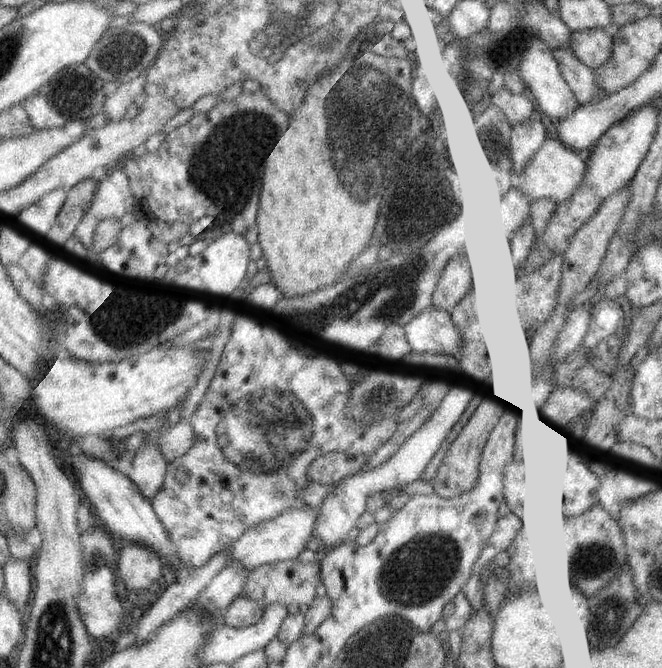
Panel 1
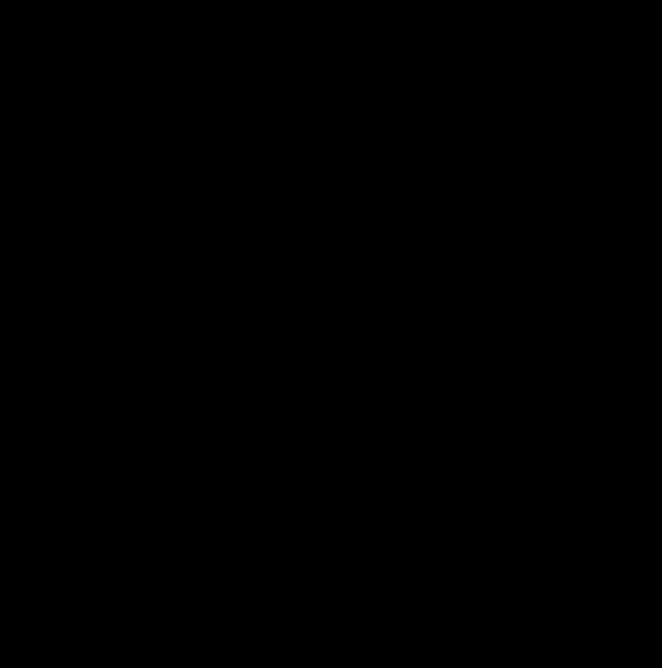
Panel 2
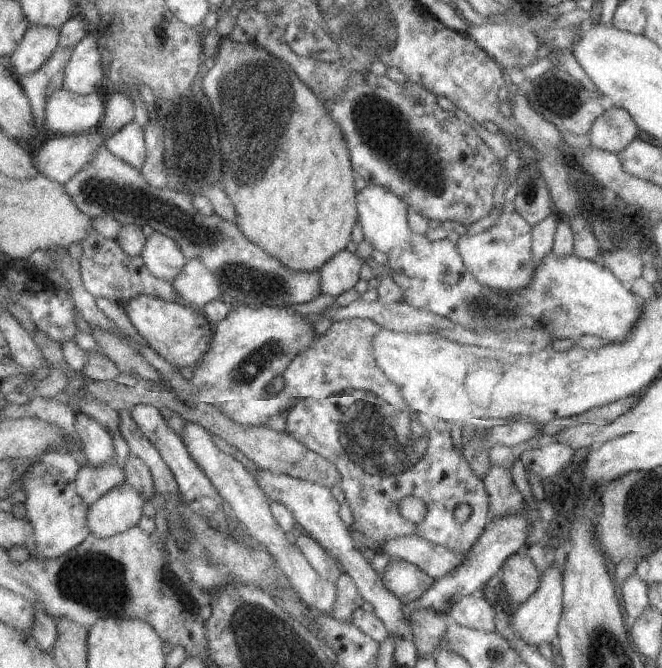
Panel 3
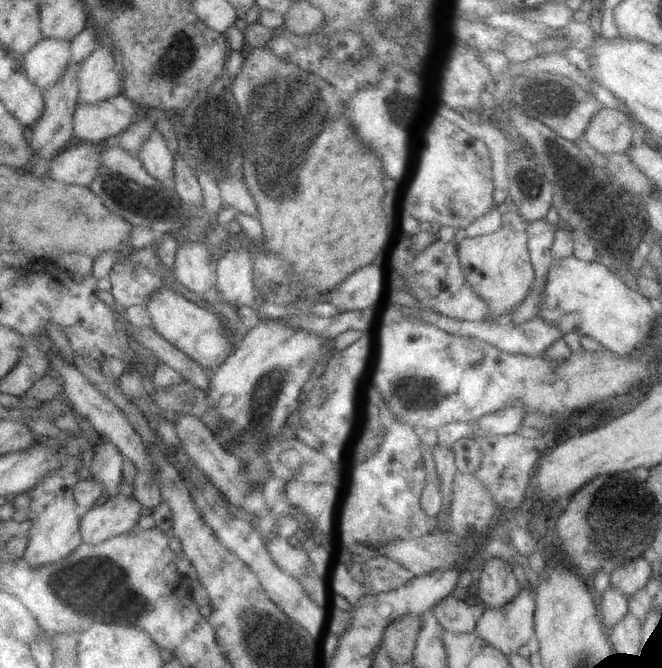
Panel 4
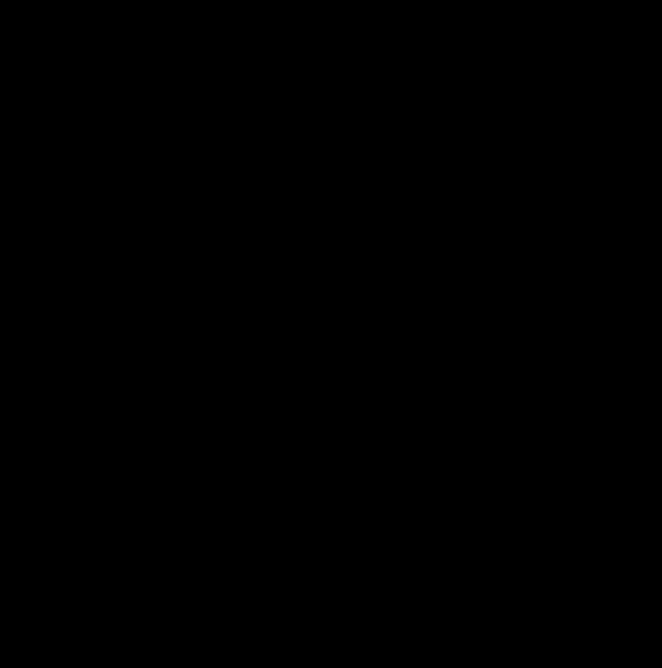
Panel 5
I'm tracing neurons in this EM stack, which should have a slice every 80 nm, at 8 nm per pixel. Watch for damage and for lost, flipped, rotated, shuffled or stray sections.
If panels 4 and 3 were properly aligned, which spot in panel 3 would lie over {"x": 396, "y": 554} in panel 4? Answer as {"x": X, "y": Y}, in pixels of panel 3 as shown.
{"x": 425, "y": 559}

